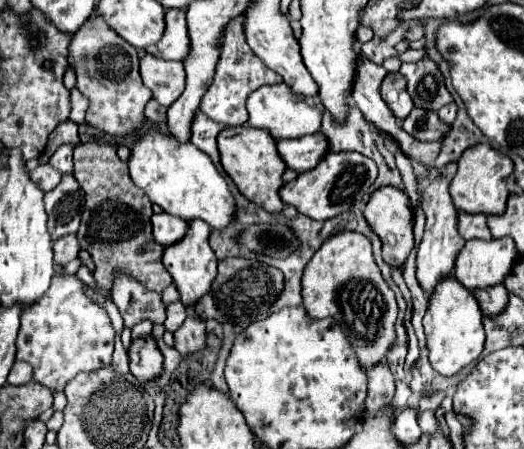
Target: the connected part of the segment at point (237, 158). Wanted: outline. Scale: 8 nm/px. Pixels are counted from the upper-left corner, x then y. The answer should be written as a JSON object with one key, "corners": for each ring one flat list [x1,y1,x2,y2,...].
{"corners":[[244,126,226,128,218,136,218,150,224,170,248,200,262,206,266,212,280,212,284,208,278,190,282,186,282,174,286,172,286,162,280,158,276,150,276,140,270,136,270,132]]}

